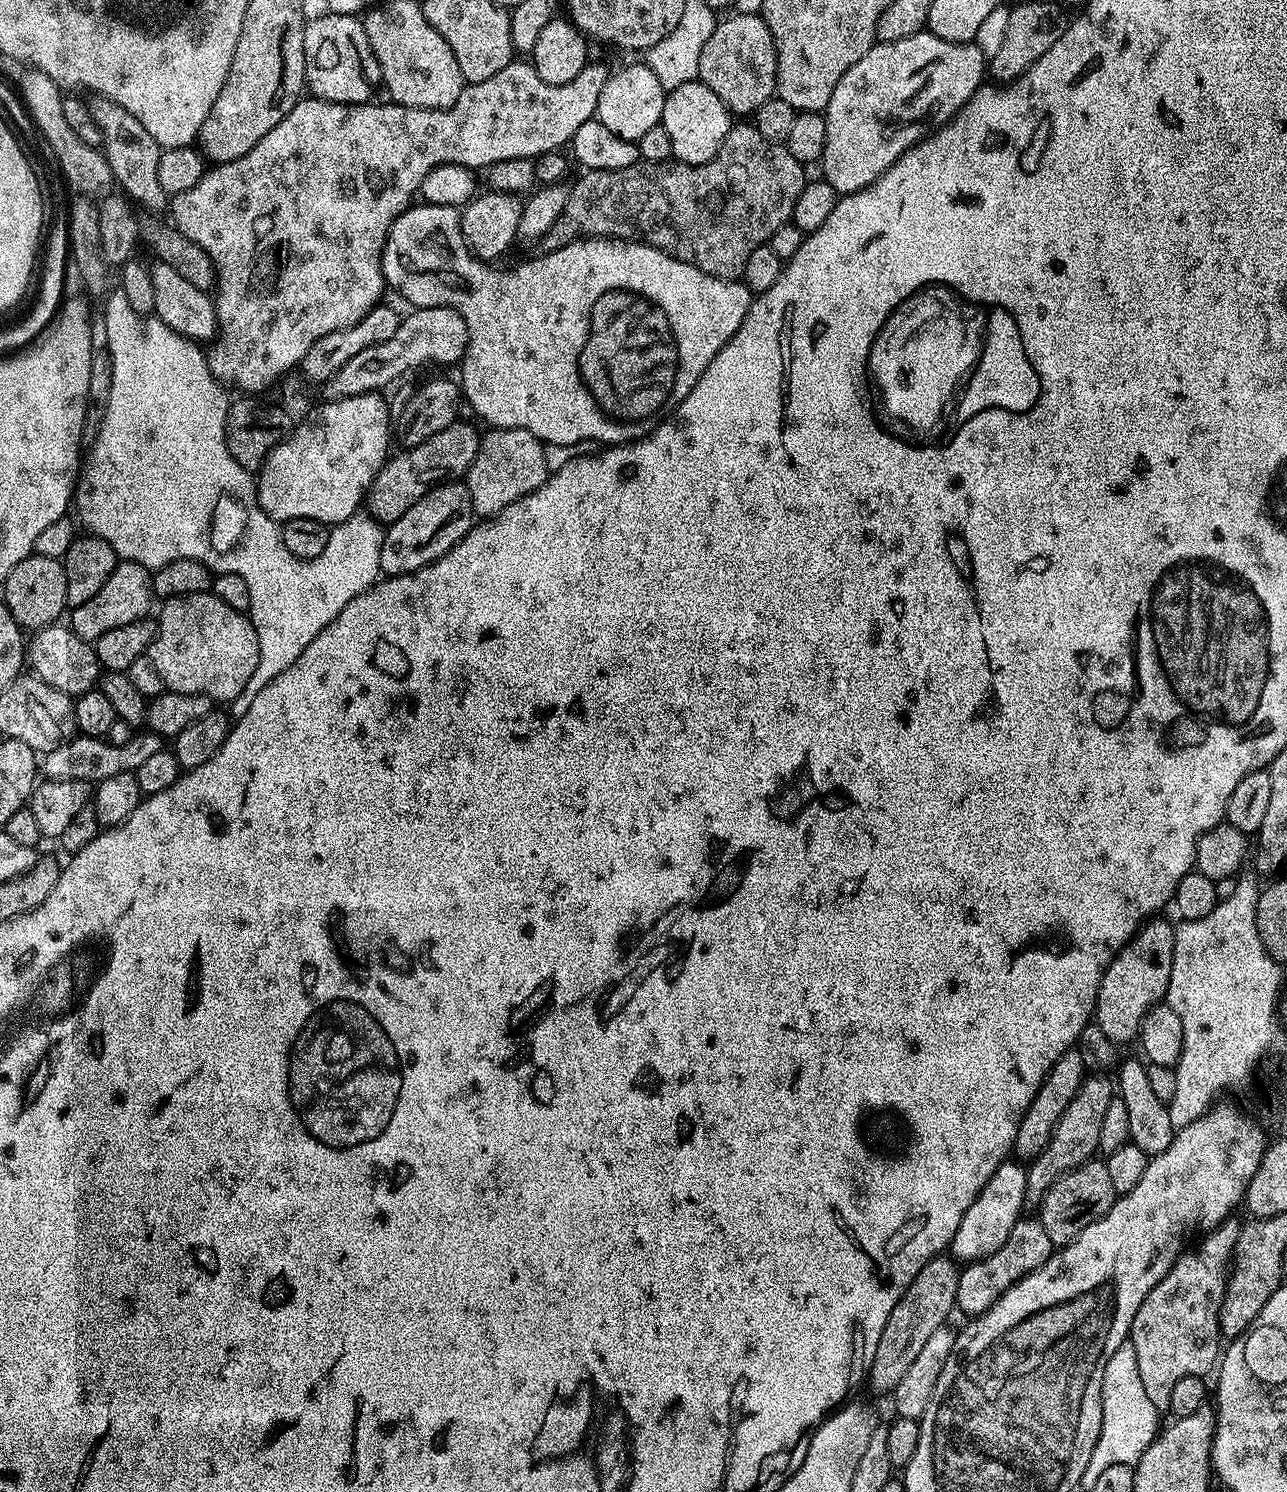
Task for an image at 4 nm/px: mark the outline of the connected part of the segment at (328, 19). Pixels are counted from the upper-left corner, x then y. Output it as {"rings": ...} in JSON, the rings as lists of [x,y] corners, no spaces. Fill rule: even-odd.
{"rings":[[[328,12],[325,16],[316,16],[307,21],[304,25],[304,82],[307,91],[311,93],[317,100],[329,100],[335,104],[367,104],[373,99],[372,91],[377,87],[378,89],[382,84],[382,77],[380,75],[380,63],[378,58],[372,53],[370,42],[366,38],[366,30],[364,29],[363,19],[352,16],[347,16],[344,12]]]}

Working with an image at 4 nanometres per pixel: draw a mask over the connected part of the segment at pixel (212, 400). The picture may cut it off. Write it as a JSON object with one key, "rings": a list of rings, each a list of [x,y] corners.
{"rings":[[[112,291],[107,293],[107,296],[109,295],[108,301],[104,304],[104,332],[108,335],[108,352],[112,355],[112,364],[110,363],[112,384],[108,387],[108,399],[104,404],[104,420],[100,424],[98,434],[91,441],[92,453],[89,456],[87,453],[86,456],[86,471],[82,476],[84,497],[80,500],[81,517],[79,516],[79,519],[82,524],[82,519],[84,519],[84,524],[88,527],[85,529],[89,533],[95,534],[107,542],[116,551],[116,555],[121,561],[133,560],[148,569],[155,570],[165,568],[166,565],[175,560],[190,558],[191,560],[202,561],[204,565],[212,569],[213,573],[229,572],[230,574],[238,574],[244,579],[250,590],[250,602],[252,603],[250,619],[260,639],[260,661],[254,670],[254,678],[250,678],[248,691],[238,694],[238,698],[231,701],[230,708],[233,708],[233,713],[239,714],[250,710],[250,706],[254,706],[257,694],[270,681],[278,678],[278,674],[282,674],[282,670],[290,667],[300,657],[302,650],[306,650],[306,646],[310,646],[310,642],[314,642],[314,638],[318,638],[318,634],[322,634],[322,630],[326,630],[326,626],[330,626],[330,622],[334,622],[334,618],[338,618],[338,614],[342,614],[346,602],[358,598],[358,594],[362,594],[381,579],[380,559],[382,558],[385,529],[371,512],[361,510],[355,512],[346,522],[335,525],[329,531],[326,550],[322,550],[322,554],[318,554],[318,558],[299,560],[297,556],[290,554],[290,550],[286,550],[281,525],[264,513],[260,499],[256,497],[256,480],[253,473],[247,472],[242,466],[238,466],[238,462],[234,462],[234,458],[230,454],[226,442],[226,422],[228,421],[230,396],[227,396],[229,393],[226,391],[225,385],[221,384],[210,370],[207,355],[203,351],[200,353],[201,345],[195,340],[187,340],[185,336],[178,335],[173,328],[164,324],[155,315],[135,312],[124,292]]]}

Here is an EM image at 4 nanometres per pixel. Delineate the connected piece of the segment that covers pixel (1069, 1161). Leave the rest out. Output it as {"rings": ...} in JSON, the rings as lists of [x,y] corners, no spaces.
{"rings":[[[1089,1075],[1084,1085],[1078,1090],[1074,1102],[1066,1108],[1066,1114],[1058,1122],[1046,1150],[1036,1156],[1027,1167],[1025,1205],[1038,1206],[1044,1201],[1044,1194],[1054,1186],[1056,1182],[1068,1172],[1081,1168],[1089,1160],[1097,1155],[1100,1143],[1098,1134],[1102,1131],[1102,1121],[1106,1115],[1106,1109],[1114,1098],[1114,1084],[1104,1076]]]}

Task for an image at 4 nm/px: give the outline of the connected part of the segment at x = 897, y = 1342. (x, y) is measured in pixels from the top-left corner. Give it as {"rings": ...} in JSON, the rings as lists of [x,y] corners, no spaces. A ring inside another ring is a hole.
{"rings":[[[941,1254],[929,1260],[927,1266],[918,1274],[918,1278],[910,1282],[906,1294],[898,1298],[898,1306],[890,1310],[886,1330],[882,1330],[882,1338],[878,1338],[878,1350],[872,1352],[870,1363],[867,1365],[869,1366],[868,1380],[872,1383],[874,1391],[895,1393],[898,1382],[906,1378],[906,1370],[910,1370],[922,1346],[926,1346],[926,1338],[930,1338],[934,1330],[945,1327],[949,1323],[948,1315],[956,1308],[959,1281],[957,1261]]]}

